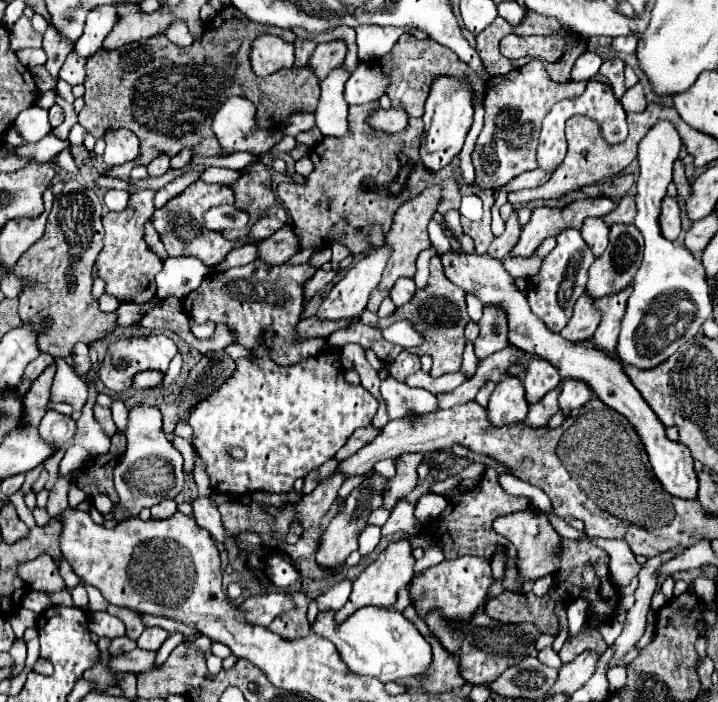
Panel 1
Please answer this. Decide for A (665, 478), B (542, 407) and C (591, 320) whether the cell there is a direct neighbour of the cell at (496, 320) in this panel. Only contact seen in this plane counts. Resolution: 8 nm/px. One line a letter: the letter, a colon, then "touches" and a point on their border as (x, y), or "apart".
A: touches (504, 314)
B: apart
C: apart

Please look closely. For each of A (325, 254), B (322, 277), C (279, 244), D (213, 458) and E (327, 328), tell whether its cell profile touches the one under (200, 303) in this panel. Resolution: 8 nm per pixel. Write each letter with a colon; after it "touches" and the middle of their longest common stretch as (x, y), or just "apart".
A: touches (312, 266)
B: touches (302, 287)
C: touches (269, 264)
D: touches (285, 364)
E: touches (306, 338)

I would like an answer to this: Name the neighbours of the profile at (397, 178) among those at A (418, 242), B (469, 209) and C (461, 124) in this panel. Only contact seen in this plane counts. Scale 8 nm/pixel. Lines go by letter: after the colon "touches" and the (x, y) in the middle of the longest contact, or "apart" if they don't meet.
A: touches (411, 198)
B: touches (461, 197)
C: touches (420, 155)

